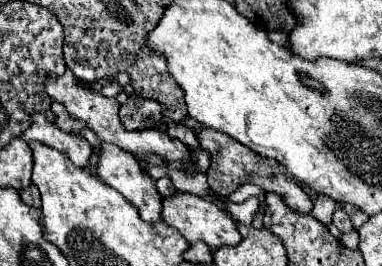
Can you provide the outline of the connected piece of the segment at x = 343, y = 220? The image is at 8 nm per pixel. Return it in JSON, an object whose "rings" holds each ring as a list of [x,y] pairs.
{"rings":[[[336,210],[334,212],[334,226],[344,234],[344,232],[350,232],[350,230],[354,230],[354,226],[352,226],[352,222],[350,222],[350,218],[348,218],[348,214],[344,212],[344,210]]]}

